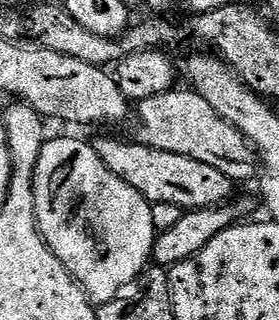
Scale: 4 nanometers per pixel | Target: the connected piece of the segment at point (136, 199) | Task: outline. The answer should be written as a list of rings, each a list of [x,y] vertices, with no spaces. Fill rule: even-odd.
[[[53,138],[46,141],[39,152],[39,164],[33,173],[35,188],[35,216],[37,227],[51,252],[67,268],[67,272],[85,291],[90,302],[104,304],[117,297],[119,288],[127,288],[150,265],[153,241],[158,230],[151,220],[151,203],[135,192],[127,180],[119,180],[95,152],[88,141],[81,138]]]

